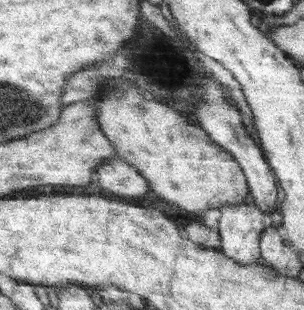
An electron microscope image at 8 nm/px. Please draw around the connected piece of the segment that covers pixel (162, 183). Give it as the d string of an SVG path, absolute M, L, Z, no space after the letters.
M132 77L128 83L104 80L104 92L97 98L100 123L119 156L98 168L96 184L127 198L145 198L153 192L165 202L196 215L208 208L244 202L249 187L232 154L213 143L205 129L189 123L168 105L149 101L138 88Z

